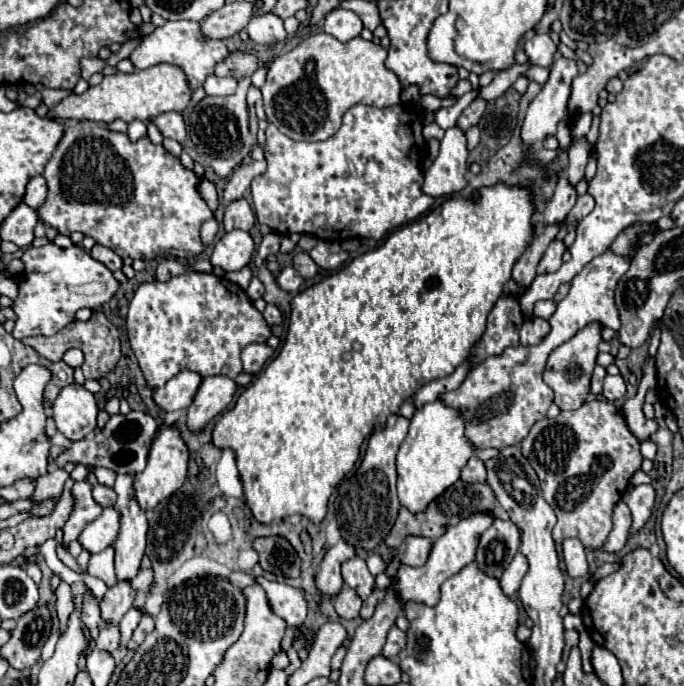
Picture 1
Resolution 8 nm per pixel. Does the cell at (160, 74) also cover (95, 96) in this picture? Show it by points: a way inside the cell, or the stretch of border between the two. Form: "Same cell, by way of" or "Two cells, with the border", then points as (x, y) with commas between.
Same cell, by way of (140, 95)

